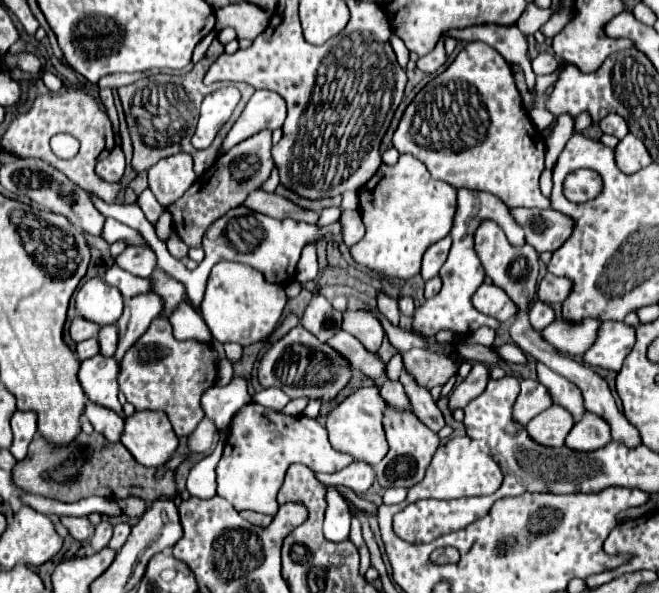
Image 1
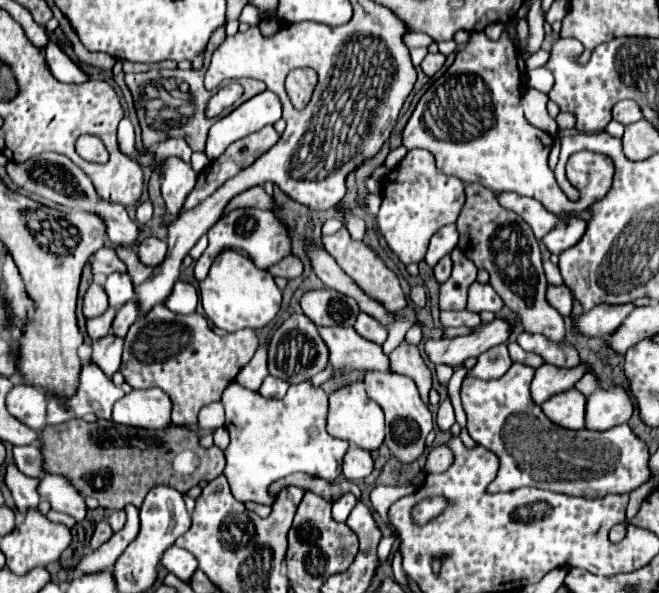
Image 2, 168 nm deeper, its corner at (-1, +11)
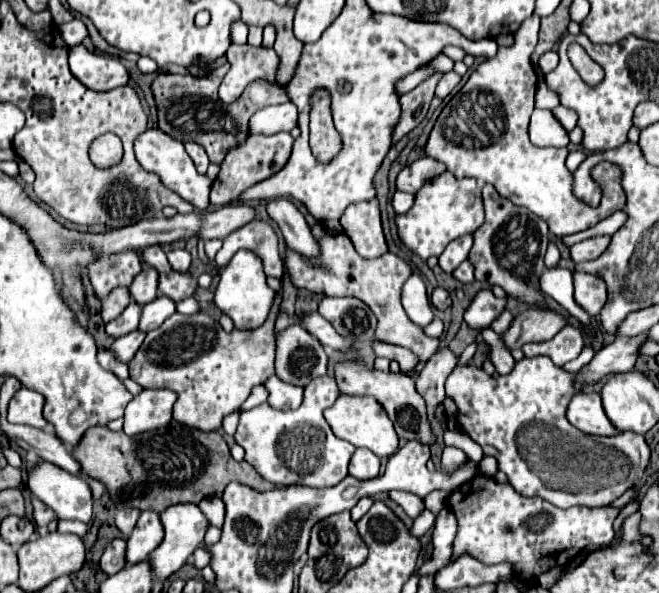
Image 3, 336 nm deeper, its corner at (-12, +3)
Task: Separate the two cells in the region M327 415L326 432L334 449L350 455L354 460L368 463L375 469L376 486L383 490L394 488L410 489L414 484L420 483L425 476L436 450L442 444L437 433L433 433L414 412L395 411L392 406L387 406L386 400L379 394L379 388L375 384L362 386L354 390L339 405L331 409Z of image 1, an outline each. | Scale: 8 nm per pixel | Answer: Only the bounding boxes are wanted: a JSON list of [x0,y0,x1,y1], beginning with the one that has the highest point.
[[326,384,389,468],[375,406,442,490]]

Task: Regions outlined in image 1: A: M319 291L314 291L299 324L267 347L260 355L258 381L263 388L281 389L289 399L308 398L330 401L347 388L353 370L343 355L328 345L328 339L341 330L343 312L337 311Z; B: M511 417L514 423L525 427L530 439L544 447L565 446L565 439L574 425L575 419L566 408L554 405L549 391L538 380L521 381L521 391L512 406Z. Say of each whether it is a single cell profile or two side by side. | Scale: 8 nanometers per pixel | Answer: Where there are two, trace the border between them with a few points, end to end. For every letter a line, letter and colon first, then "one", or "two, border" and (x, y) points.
A: two, border (299, 323), (319, 340), (327, 342)
B: two, border (552, 405), (536, 414), (525, 426)

